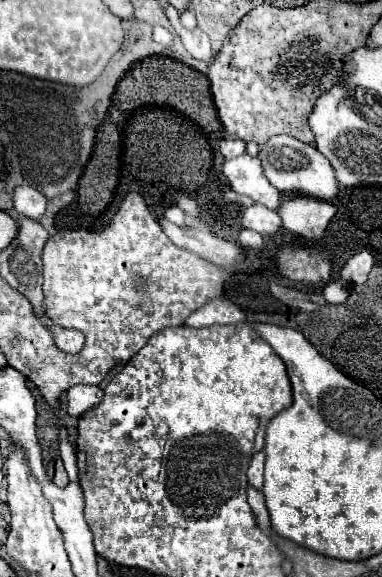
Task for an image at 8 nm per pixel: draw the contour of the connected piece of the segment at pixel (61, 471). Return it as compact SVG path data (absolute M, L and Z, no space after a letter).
M61 458L55 460L55 478L53 478L53 482L55 482L59 488L63 488L63 486L69 484L69 478L67 478L67 472L65 472L65 468L63 468Z

